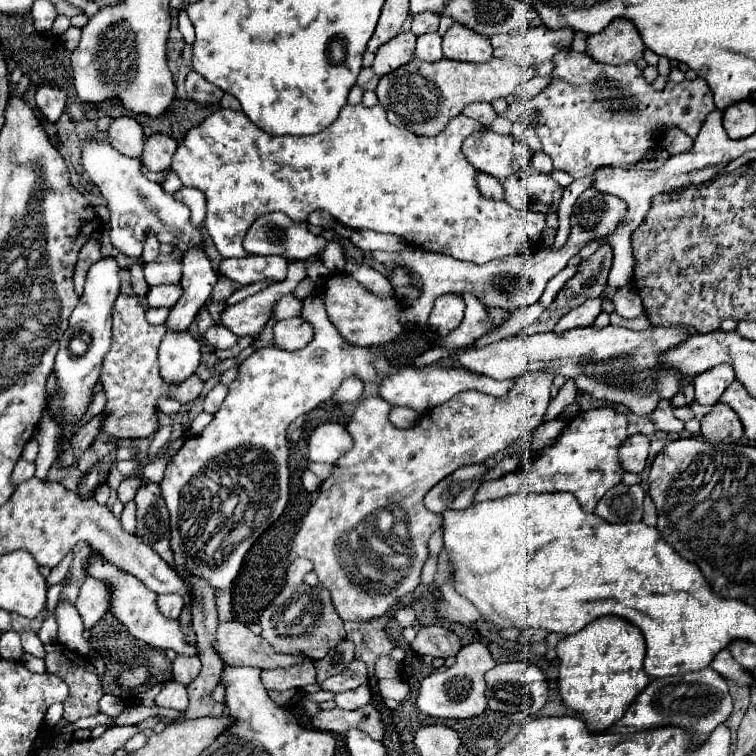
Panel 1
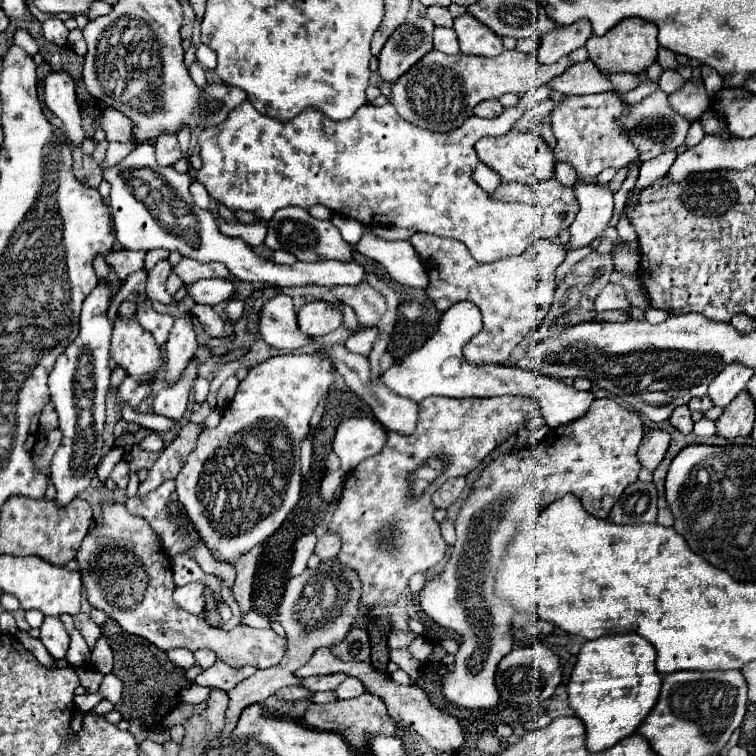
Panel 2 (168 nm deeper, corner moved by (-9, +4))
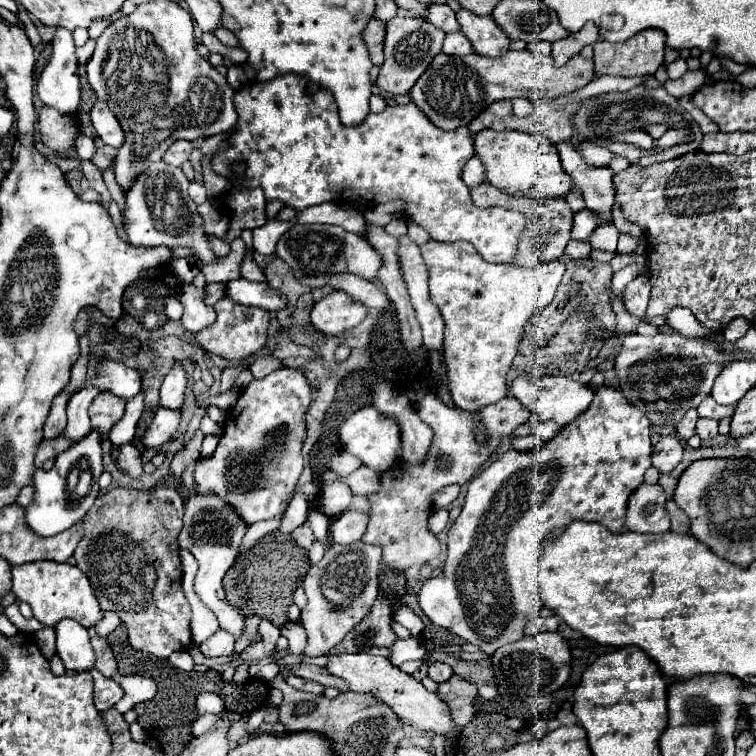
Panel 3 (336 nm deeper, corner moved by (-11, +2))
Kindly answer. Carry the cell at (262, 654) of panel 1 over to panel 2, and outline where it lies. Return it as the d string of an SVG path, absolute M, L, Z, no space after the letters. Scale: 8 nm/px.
M102 501L102 517L96 521L92 533L84 537L76 561L84 579L88 603L116 619L126 633L144 637L162 651L178 647L198 651L208 647L230 667L254 665L258 669L278 665L286 653L286 639L276 635L272 629L238 625L232 631L222 631L204 623L202 617L180 609L172 599L176 589L172 563L164 553L160 535L144 517L132 515L124 503Z

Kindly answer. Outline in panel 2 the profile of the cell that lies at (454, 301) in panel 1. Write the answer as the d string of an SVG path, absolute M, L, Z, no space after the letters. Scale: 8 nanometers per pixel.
M456 303L446 311L438 323L438 329L432 339L428 339L418 351L410 353L402 363L392 365L382 381L402 397L408 397L420 403L432 395L446 395L446 397L496 397L496 395L518 395L532 399L546 425L558 427L578 419L582 413L588 411L590 403L596 399L592 391L578 391L562 379L554 379L548 375L540 375L532 369L510 367L510 365L482 365L474 367L462 359L462 347L478 333L482 327L480 311L472 303Z

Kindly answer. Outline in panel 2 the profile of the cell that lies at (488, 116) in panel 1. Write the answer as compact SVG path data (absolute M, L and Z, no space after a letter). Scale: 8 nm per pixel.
M486 101L486 103L478 103L478 107L474 109L474 115L478 117L498 117L504 111L504 107L496 101Z

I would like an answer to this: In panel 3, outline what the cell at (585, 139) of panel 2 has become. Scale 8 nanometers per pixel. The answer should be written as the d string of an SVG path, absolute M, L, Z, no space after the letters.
M586 137L580 141L580 145L576 147L576 151L588 161L588 165L592 163L592 165L596 165L596 167L608 167L610 161L616 157L612 151L608 151L606 147L596 145L594 141L590 141L590 139L586 139Z

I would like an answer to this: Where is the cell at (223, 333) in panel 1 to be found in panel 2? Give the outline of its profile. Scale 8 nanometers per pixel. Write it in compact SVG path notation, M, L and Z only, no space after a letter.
M194 305L190 309L190 313L200 321L200 325L204 327L208 337L218 337L222 333L224 321L222 321L222 317L210 305Z

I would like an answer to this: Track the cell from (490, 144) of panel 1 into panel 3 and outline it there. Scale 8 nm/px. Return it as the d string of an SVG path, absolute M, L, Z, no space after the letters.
M484 129L474 137L474 151L486 167L486 181L508 195L526 195L540 201L544 197L564 197L574 187L562 169L558 149L542 135Z

